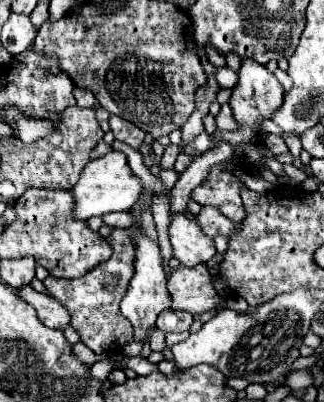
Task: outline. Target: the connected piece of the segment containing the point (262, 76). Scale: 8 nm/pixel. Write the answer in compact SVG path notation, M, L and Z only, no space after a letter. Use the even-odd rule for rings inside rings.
M243 61L241 63L241 69L239 69L239 81L237 85L233 87L233 93L231 93L231 99L233 99L233 115L235 119L239 121L241 129L239 131L233 131L233 133L221 133L221 131L215 131L213 133L213 145L219 143L219 141L229 141L235 145L235 155L237 157L243 157L241 153L241 143L251 143L251 141L263 141L263 135L259 129L257 129L257 123L265 117L271 117L271 113L275 109L281 107L283 103L283 87L281 83L275 79L275 75L271 71L267 71L267 67L263 65L257 65L255 61ZM253 135L259 135L259 139L253 139Z

